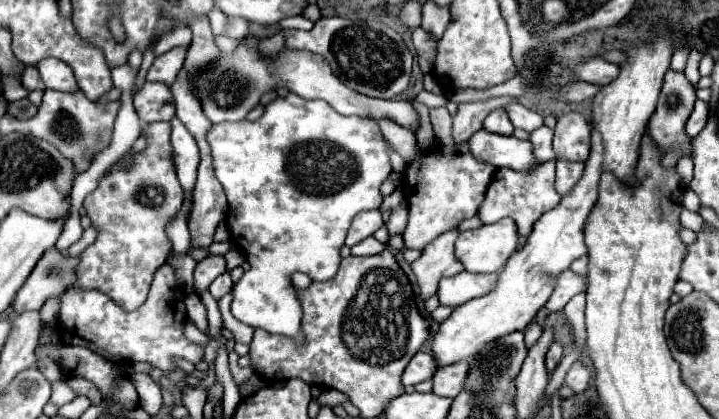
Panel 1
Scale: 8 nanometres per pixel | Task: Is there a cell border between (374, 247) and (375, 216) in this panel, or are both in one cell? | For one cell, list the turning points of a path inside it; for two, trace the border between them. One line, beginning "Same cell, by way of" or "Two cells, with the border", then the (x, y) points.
Two cells, with the border (351, 248), (354, 245), (360, 243), (360, 241), (363, 241), (364, 239), (373, 236)

